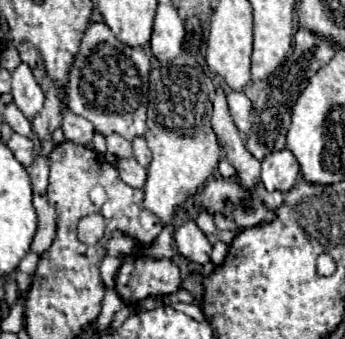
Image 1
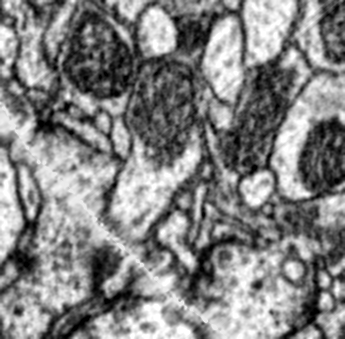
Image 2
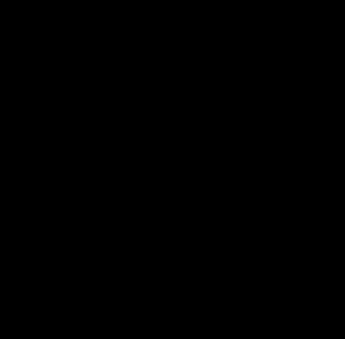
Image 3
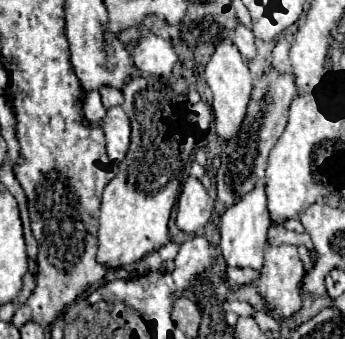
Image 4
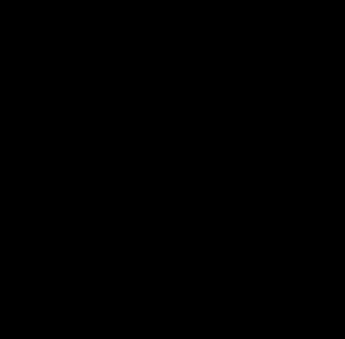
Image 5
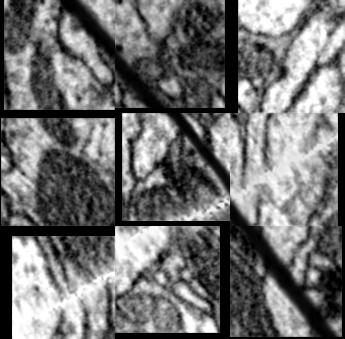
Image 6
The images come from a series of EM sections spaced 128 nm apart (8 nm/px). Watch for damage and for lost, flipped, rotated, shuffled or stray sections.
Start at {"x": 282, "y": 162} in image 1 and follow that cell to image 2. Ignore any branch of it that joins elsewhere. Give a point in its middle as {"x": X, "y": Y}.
{"x": 257, "y": 187}

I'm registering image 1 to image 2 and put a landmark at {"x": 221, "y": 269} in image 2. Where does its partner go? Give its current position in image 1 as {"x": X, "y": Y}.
{"x": 248, "y": 269}

